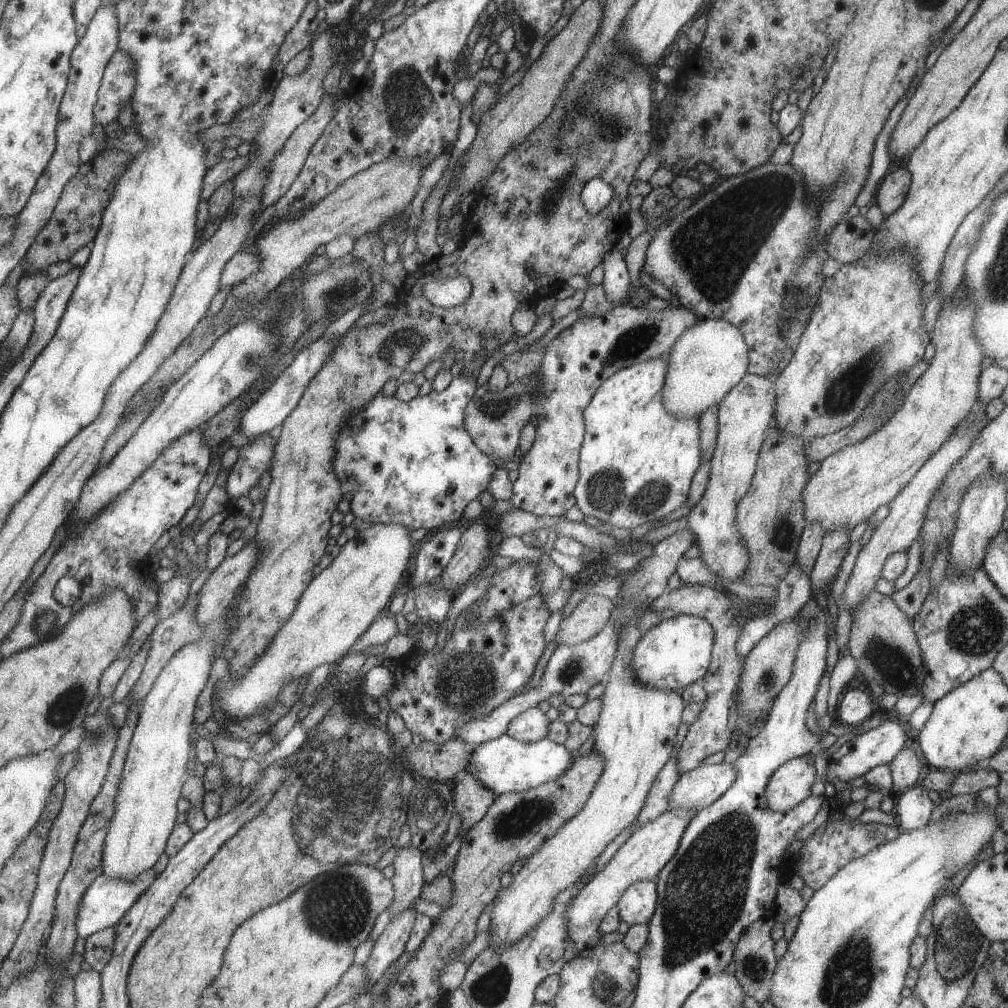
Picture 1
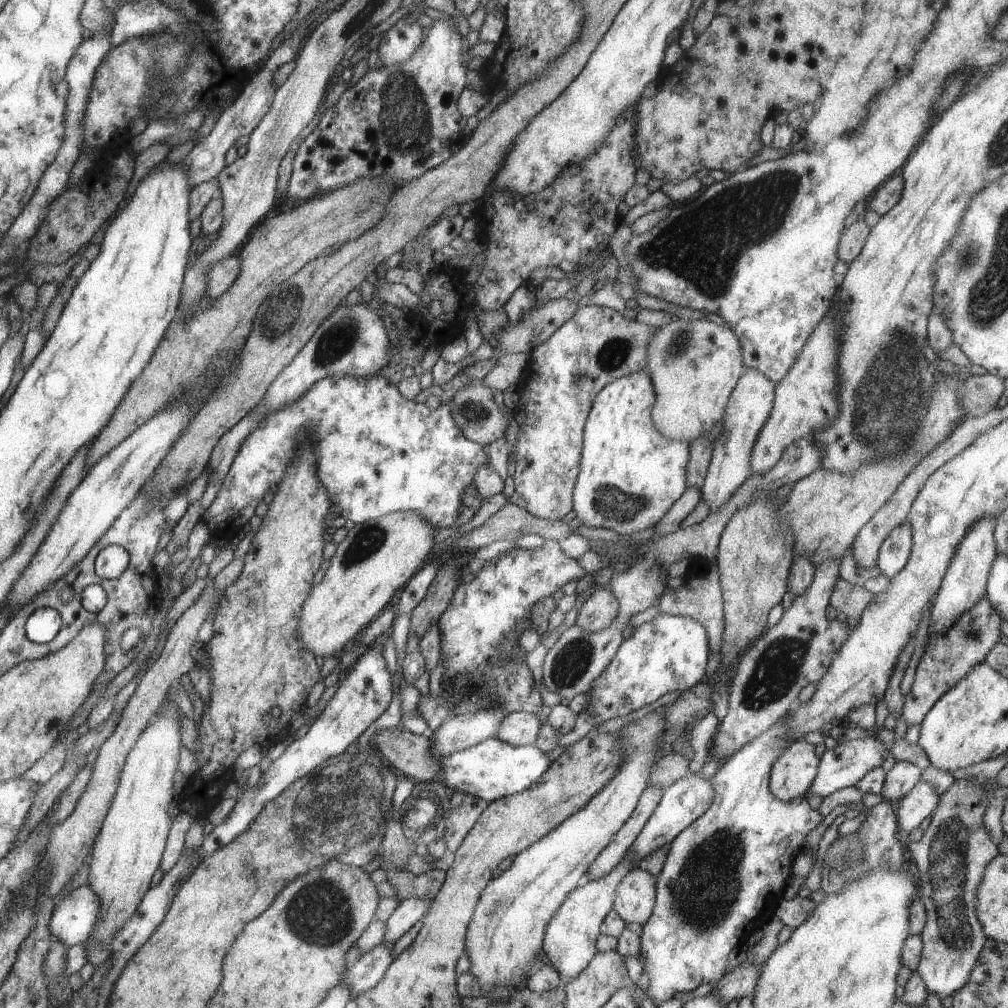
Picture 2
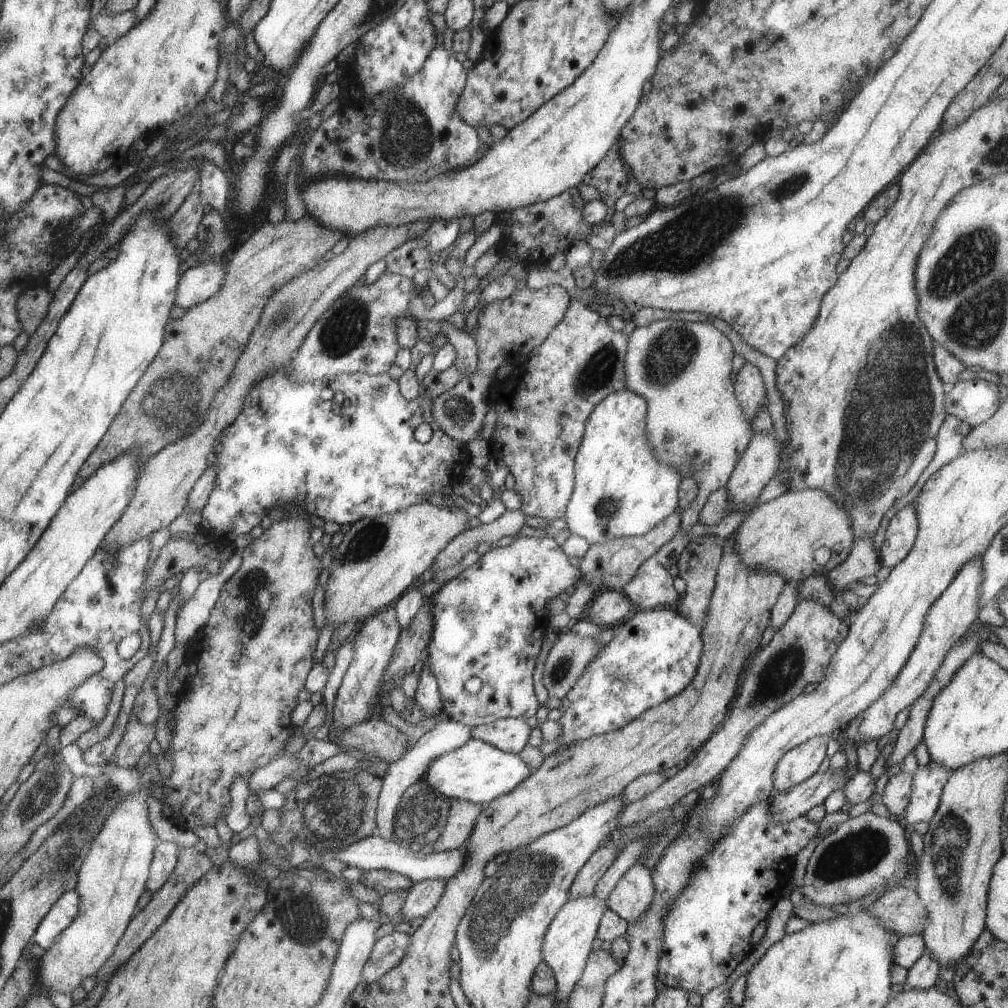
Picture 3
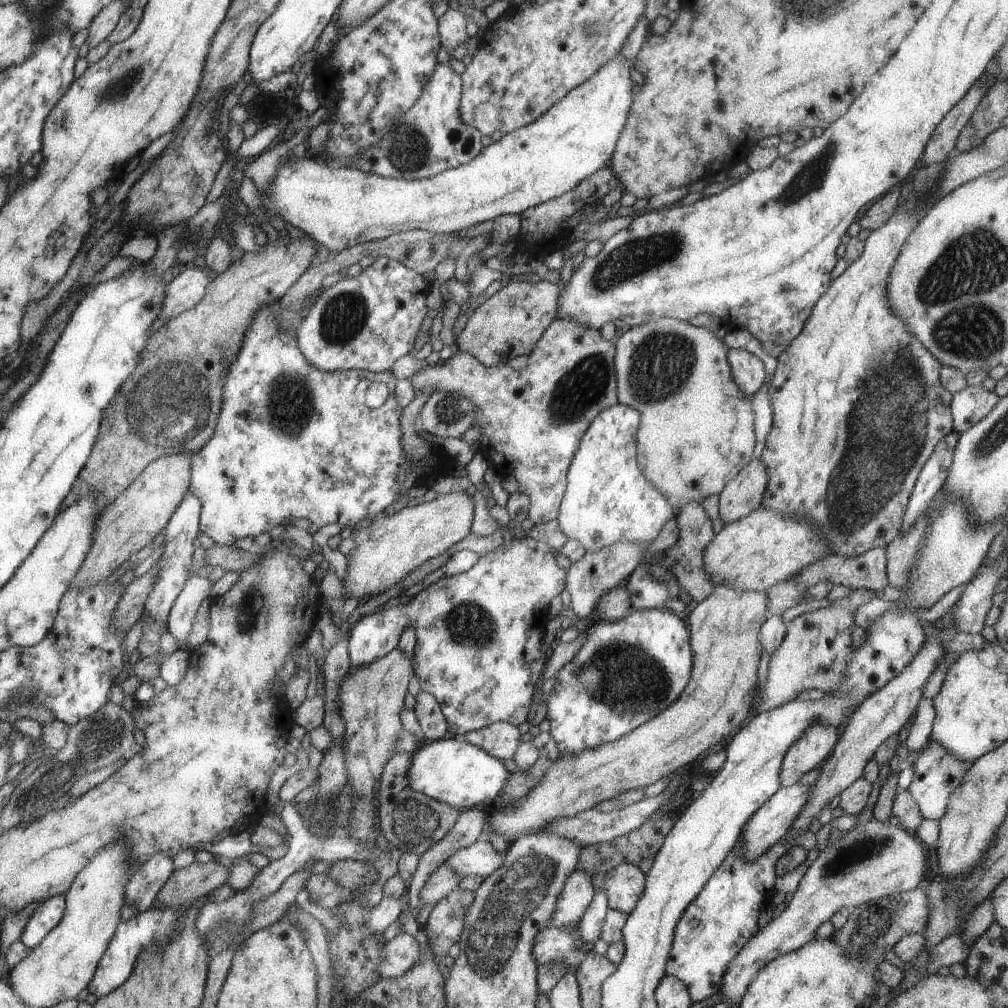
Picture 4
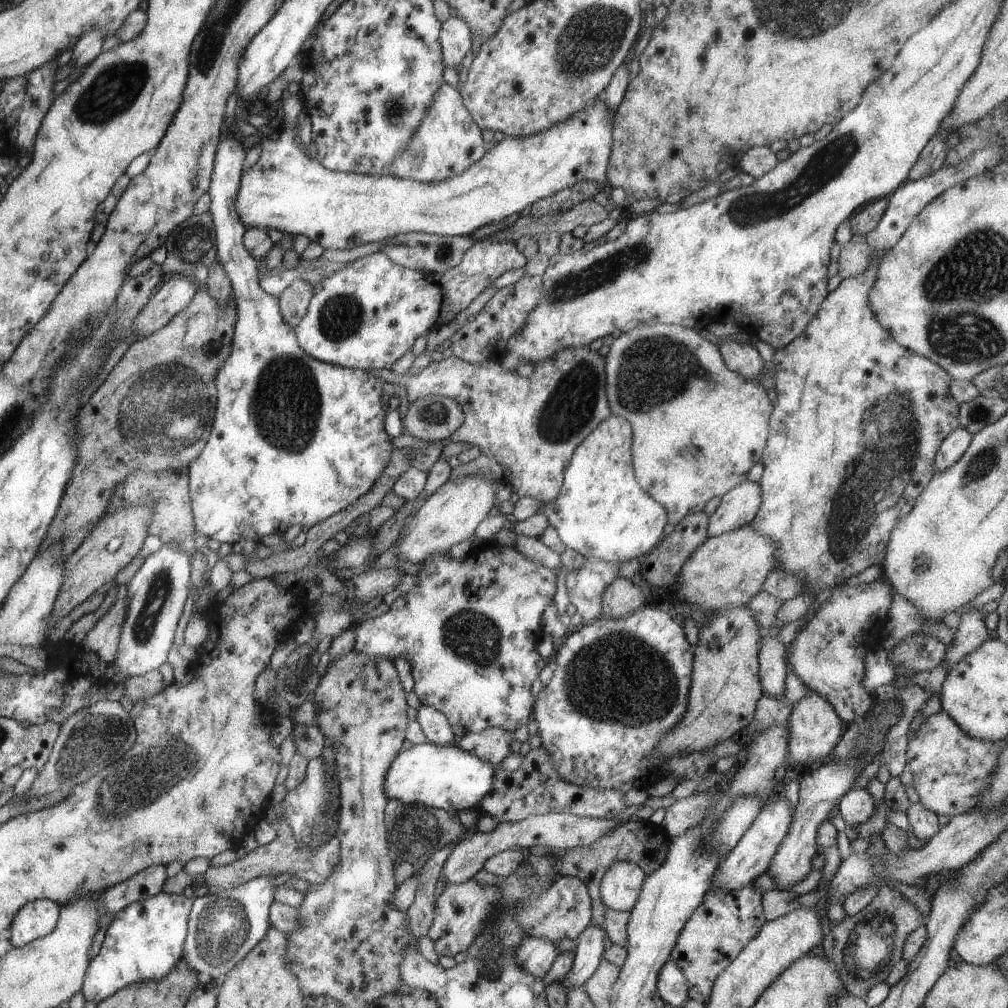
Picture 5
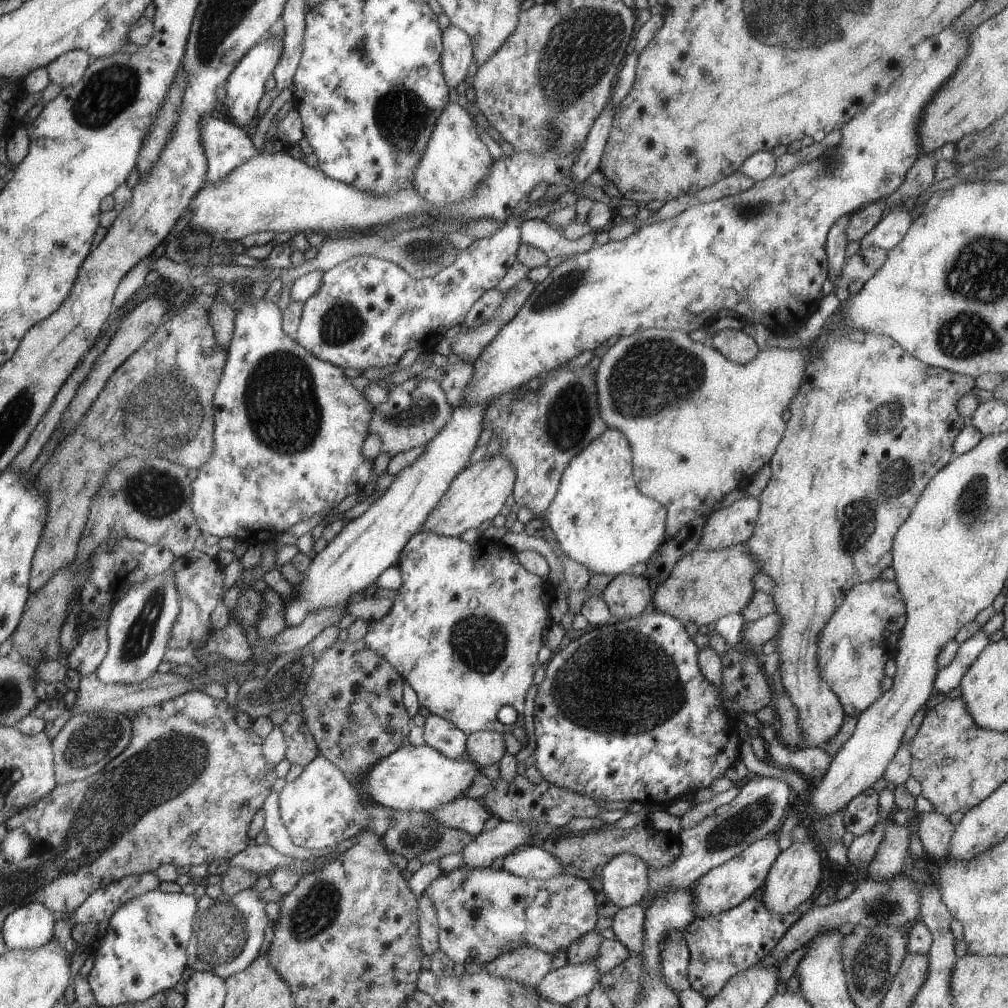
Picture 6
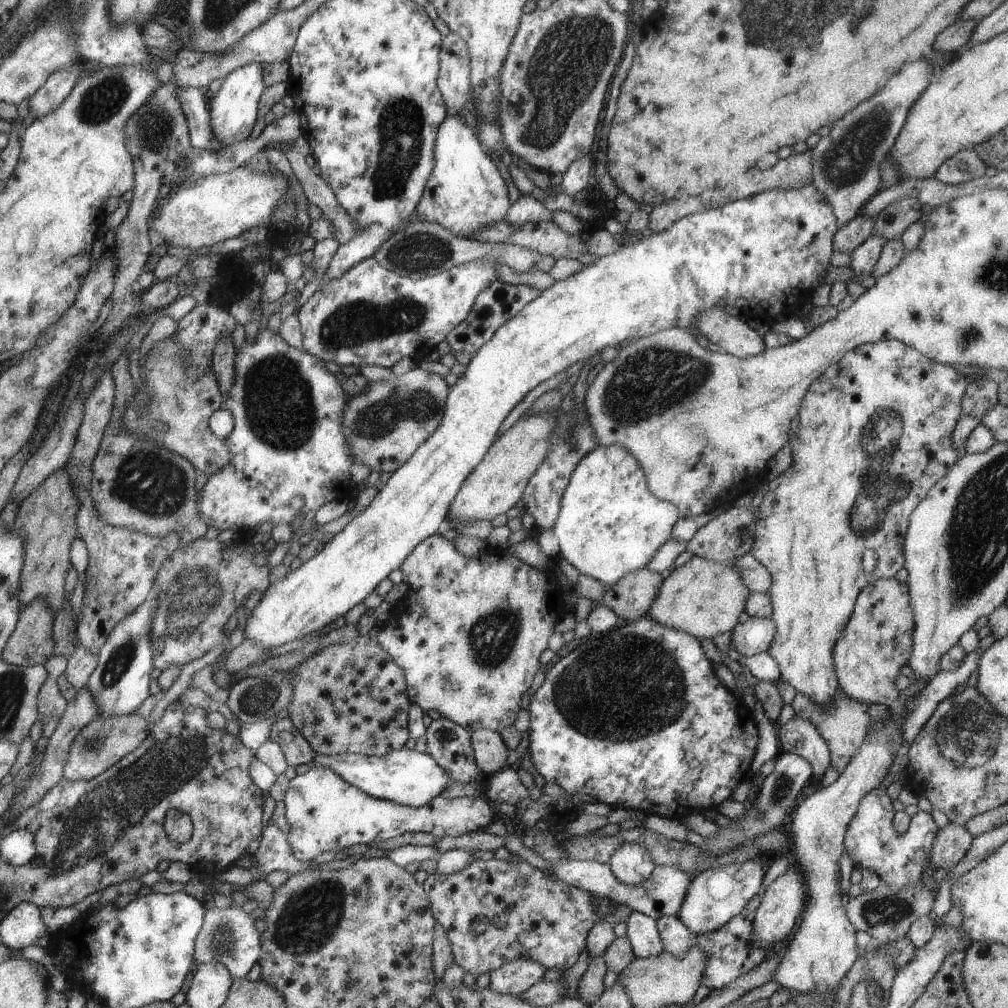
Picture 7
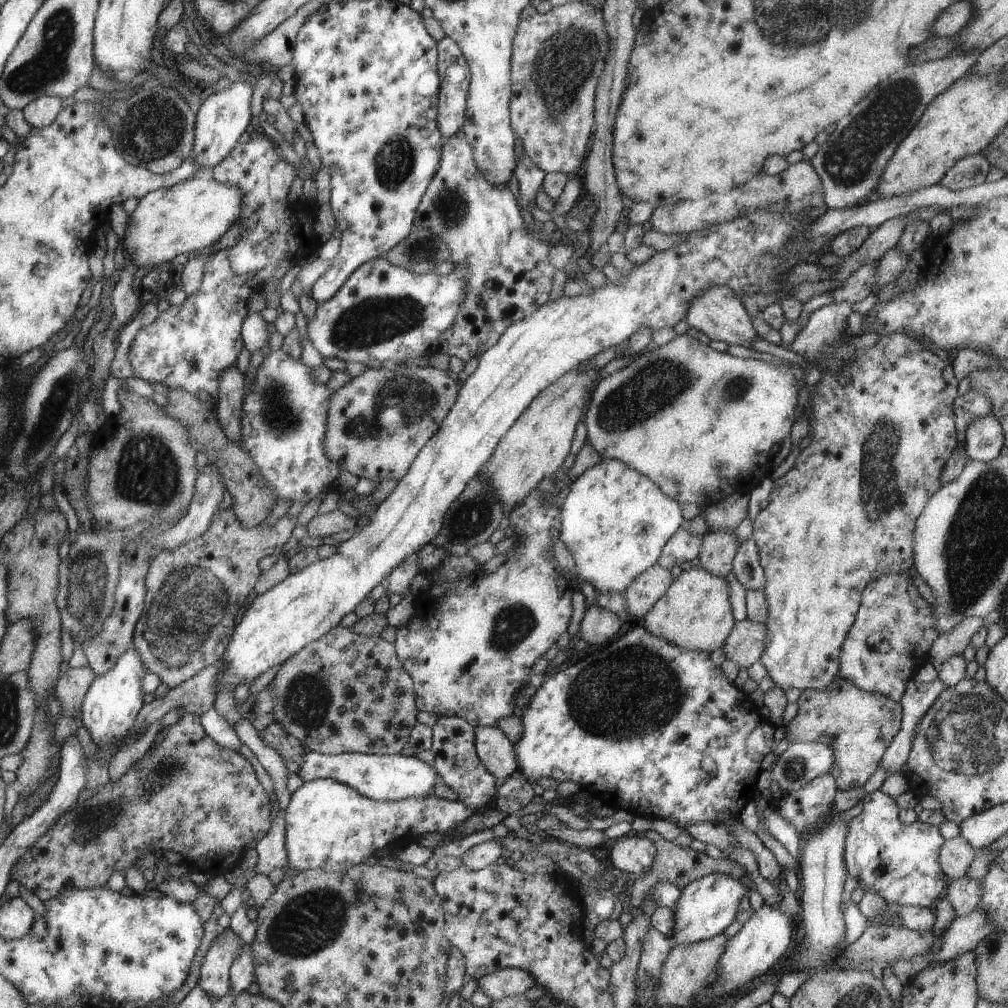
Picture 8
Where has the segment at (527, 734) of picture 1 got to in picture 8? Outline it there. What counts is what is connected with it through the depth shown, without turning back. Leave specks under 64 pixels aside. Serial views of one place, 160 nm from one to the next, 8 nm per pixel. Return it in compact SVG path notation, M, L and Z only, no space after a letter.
M477 726L475 728L475 751L483 767L498 780L498 786L508 781L514 770L517 756L514 756L514 741L496 726Z

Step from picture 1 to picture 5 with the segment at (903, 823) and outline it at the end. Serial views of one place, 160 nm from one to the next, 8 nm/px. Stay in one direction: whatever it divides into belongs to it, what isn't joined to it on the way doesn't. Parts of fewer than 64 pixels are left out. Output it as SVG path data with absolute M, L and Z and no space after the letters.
M942 710L927 716L918 730L909 736L907 750L907 766L912 772L913 785L918 793L919 802L938 816L946 814L950 818L974 809L979 804L983 793L989 789L990 781L993 780L997 770L999 754L1004 750L1006 743L1007 739L990 742L970 736L962 727L959 727L954 718Z

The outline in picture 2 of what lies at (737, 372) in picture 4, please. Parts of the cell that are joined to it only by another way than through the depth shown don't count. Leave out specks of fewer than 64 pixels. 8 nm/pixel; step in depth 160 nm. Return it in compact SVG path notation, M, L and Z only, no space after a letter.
M753 368L745 369L733 388L725 408L723 431L714 442L709 469L701 488L703 499L709 504L711 512L727 503L740 483L753 473L750 466L751 450L760 429L770 416L775 388L776 385L769 378Z

